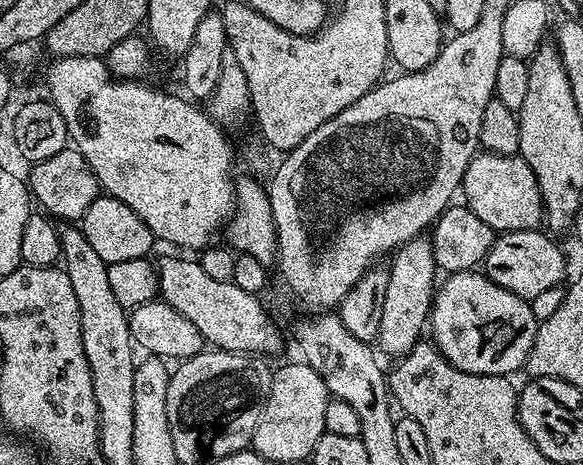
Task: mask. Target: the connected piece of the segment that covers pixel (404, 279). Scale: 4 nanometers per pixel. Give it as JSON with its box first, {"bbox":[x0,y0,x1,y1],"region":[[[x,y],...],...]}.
{"bbox":[376,235,439,358],"region":[[[425,235],[407,240],[393,253],[392,259],[394,261],[389,261],[388,264],[390,270],[388,291],[384,297],[384,314],[380,321],[380,334],[376,344],[383,353],[386,351],[388,355],[394,356],[393,358],[401,358],[420,343],[423,339],[422,331],[424,333],[427,331],[430,309],[436,295],[434,276],[439,275],[439,270],[434,250]]]}

